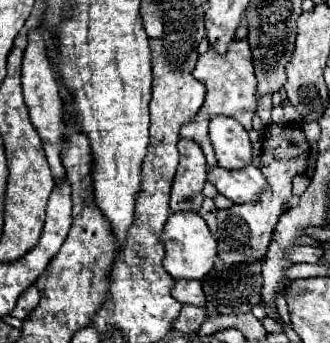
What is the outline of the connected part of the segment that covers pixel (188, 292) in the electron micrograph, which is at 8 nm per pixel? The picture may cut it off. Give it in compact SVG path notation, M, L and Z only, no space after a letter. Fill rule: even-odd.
M175 281L171 293L183 305L195 305L195 307L207 305L201 281Z

